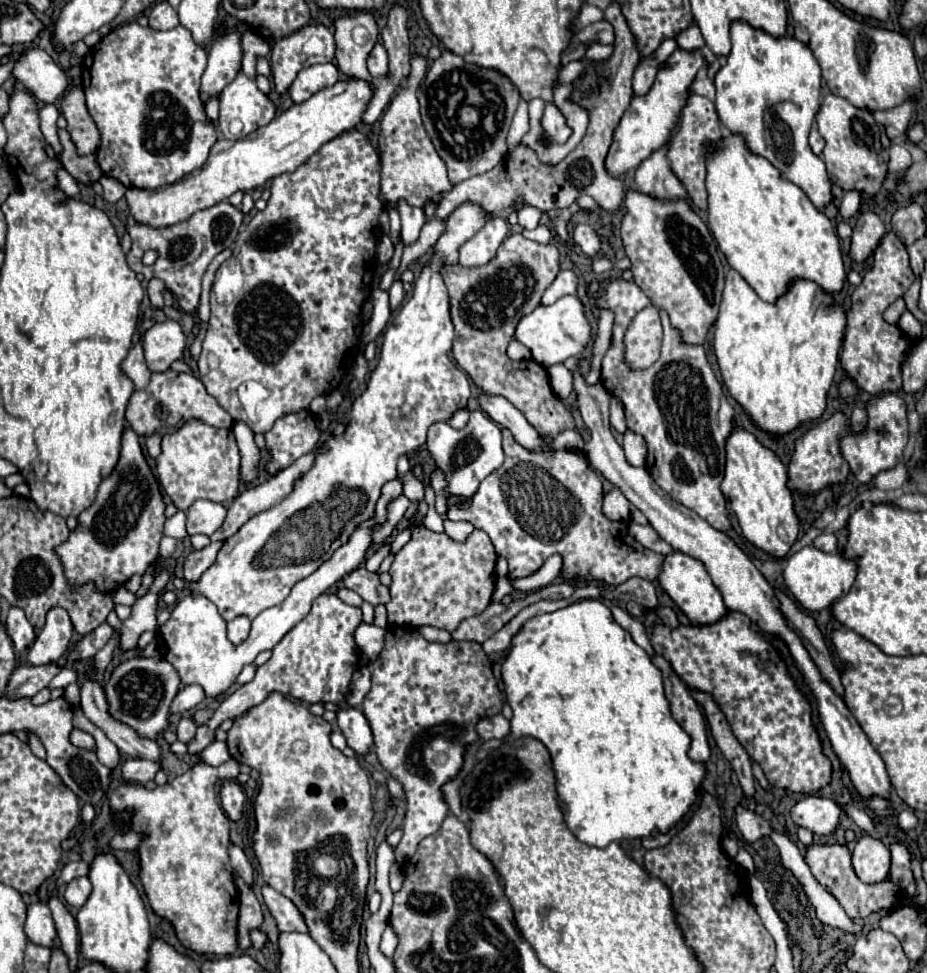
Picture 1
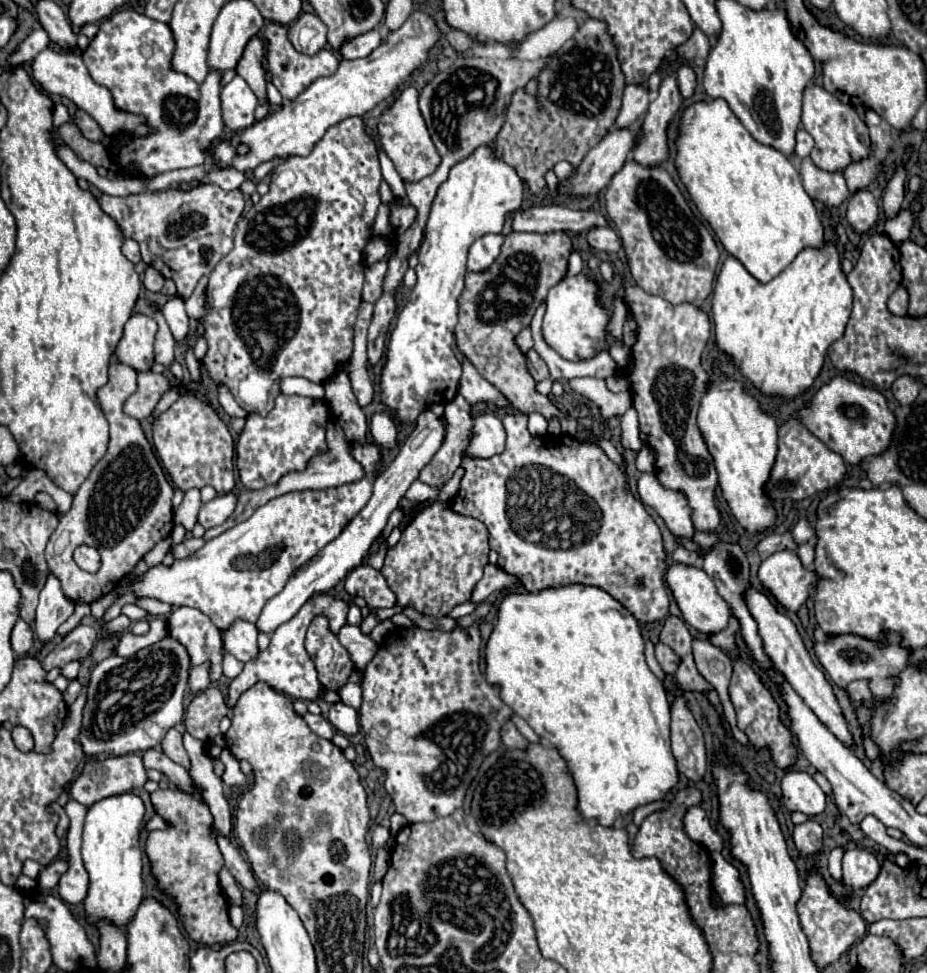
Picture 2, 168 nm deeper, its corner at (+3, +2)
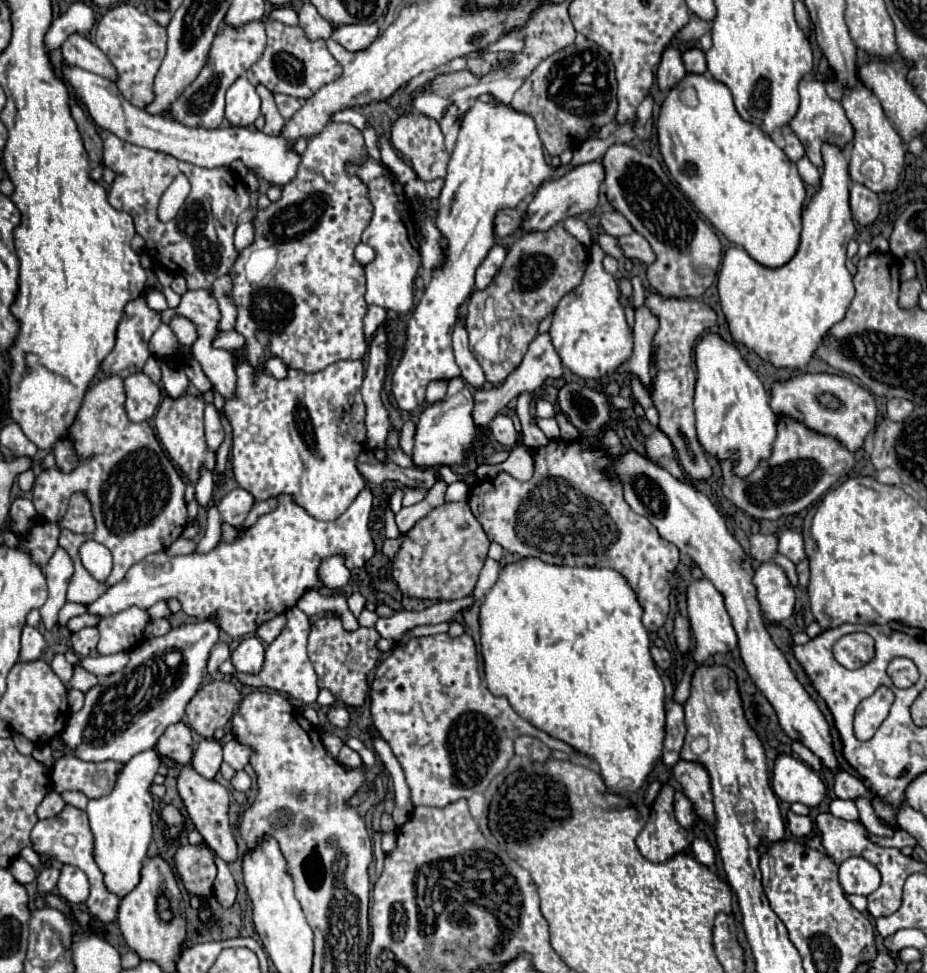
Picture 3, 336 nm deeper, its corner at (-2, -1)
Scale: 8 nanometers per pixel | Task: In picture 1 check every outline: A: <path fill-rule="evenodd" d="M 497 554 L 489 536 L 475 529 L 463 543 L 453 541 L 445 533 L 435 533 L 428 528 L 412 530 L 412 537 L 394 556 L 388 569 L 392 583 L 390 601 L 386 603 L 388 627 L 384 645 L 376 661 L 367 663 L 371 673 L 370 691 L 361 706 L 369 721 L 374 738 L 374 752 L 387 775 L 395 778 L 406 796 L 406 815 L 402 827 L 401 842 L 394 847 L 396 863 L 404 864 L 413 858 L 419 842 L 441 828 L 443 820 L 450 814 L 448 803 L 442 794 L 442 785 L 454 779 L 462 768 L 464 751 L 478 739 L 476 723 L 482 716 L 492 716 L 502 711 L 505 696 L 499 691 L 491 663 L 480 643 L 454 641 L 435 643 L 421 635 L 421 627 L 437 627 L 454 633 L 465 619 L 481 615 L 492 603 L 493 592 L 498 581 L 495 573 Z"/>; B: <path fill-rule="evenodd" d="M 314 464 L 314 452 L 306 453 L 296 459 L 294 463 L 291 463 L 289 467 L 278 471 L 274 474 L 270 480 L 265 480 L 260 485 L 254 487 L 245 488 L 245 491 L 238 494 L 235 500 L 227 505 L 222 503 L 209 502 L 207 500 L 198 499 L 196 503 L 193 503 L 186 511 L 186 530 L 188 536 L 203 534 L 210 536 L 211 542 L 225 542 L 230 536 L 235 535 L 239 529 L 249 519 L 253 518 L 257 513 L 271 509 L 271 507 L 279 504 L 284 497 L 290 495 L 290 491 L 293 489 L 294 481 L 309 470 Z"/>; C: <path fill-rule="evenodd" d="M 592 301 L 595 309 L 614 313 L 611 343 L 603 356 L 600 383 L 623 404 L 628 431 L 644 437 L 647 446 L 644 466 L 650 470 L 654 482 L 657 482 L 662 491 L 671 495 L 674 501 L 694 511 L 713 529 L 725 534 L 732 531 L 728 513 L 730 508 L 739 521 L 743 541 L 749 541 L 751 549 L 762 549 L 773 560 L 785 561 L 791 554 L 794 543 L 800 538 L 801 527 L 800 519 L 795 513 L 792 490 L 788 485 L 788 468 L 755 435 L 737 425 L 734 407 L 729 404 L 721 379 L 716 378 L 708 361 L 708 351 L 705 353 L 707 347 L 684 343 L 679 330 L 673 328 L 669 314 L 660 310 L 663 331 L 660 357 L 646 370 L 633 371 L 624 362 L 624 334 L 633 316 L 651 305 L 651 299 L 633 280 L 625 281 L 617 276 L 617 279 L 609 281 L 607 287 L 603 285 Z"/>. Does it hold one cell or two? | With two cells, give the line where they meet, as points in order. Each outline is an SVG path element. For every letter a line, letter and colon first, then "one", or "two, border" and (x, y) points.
A: two, border (388, 626), (405, 625), (417, 629)
B: two, border (227, 505), (226, 514), (222, 522), (210, 536)
C: two, border (737, 425), (725, 440), (724, 476), (719, 486), (729, 507)

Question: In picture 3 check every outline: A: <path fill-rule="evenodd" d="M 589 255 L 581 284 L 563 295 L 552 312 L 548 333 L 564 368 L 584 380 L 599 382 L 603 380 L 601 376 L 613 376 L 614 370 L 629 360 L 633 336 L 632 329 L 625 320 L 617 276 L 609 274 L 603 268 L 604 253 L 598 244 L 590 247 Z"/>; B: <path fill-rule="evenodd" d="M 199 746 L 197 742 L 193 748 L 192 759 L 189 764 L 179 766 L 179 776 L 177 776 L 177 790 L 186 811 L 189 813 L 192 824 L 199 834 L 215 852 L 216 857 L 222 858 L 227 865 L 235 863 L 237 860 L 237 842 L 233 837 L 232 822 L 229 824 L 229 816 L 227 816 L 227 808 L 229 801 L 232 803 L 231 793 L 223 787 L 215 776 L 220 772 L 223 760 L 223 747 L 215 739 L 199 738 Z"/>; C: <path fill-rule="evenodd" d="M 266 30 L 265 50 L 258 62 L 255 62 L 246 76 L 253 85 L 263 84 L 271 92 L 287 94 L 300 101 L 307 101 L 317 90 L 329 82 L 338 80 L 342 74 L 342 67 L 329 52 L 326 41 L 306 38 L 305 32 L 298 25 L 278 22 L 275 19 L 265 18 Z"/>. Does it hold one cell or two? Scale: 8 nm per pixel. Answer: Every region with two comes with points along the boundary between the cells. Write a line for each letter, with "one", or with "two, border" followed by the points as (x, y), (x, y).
A: one
B: two, border (188, 764), (204, 778), (215, 781)
C: one

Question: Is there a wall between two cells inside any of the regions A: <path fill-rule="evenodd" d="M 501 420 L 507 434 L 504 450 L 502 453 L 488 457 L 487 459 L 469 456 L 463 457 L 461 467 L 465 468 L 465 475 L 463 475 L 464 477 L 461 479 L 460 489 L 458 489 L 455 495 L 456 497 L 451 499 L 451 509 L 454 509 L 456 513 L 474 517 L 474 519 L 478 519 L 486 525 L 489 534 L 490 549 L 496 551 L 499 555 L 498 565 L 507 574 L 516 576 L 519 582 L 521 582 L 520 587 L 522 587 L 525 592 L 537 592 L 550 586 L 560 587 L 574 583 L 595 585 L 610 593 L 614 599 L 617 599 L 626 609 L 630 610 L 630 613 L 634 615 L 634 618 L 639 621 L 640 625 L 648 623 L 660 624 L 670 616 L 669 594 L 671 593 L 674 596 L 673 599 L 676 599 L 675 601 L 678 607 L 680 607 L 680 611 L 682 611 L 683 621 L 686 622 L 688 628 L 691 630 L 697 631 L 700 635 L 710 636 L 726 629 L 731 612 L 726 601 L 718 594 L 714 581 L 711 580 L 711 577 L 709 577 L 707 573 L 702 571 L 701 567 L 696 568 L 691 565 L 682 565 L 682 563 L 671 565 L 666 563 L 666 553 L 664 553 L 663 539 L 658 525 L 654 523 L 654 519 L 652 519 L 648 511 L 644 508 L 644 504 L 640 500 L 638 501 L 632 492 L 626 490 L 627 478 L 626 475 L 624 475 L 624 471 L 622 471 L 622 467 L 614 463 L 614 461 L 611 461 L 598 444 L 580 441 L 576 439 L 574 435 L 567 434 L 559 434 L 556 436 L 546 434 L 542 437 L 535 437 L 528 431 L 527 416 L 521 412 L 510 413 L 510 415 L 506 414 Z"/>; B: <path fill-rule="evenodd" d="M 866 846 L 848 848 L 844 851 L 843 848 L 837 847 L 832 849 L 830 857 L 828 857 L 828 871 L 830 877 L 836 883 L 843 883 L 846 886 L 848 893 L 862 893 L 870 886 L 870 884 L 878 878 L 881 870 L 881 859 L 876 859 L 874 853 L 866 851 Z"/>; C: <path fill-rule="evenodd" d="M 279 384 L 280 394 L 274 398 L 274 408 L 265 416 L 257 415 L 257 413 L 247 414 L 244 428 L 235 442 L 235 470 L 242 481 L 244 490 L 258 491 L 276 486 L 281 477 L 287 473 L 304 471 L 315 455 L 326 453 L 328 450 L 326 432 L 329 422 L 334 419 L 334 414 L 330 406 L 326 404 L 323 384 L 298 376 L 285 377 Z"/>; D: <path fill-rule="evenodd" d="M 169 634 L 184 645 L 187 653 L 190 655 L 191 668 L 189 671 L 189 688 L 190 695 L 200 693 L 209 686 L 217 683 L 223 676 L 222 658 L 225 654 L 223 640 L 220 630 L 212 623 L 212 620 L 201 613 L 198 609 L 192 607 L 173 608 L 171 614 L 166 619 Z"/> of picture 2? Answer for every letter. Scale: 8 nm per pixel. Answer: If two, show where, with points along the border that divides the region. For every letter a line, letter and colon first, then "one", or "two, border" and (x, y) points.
A: two, border (670, 565), (666, 568), (664, 574), (664, 581), (670, 592)
B: two, border (845, 851), (840, 862), (842, 882)
C: two, border (280, 392), (284, 394), (300, 394), (312, 398), (324, 398)
D: two, border (191, 666), (207, 662), (210, 665), (209, 676), (212, 684)

